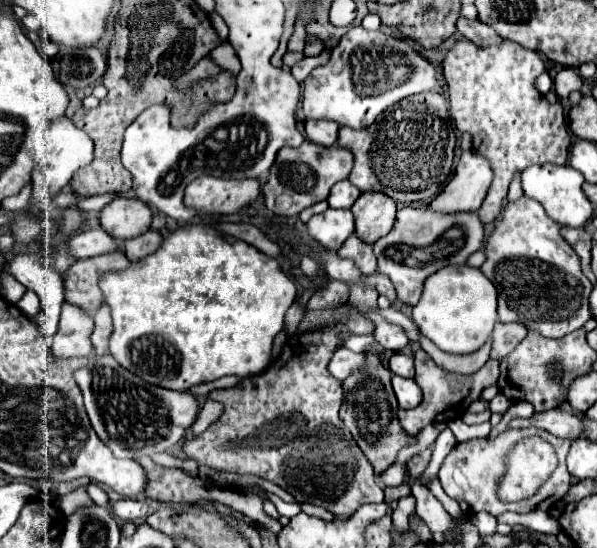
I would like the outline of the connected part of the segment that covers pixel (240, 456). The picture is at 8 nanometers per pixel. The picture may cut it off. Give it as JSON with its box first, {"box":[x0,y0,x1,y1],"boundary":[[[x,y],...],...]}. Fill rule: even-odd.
{"box":[183,310,383,516],"boundary":[[[339,310],[335,322],[327,328],[321,328],[319,334],[307,332],[297,334],[287,340],[281,350],[279,360],[271,366],[271,370],[263,376],[243,378],[233,388],[213,390],[209,398],[225,404],[223,416],[213,422],[203,434],[187,436],[183,442],[183,452],[187,458],[197,464],[205,464],[219,472],[235,472],[235,474],[253,474],[263,480],[269,480],[283,490],[287,490],[297,502],[309,502],[315,506],[323,506],[333,514],[351,516],[359,506],[367,502],[383,502],[383,490],[377,486],[373,478],[373,466],[361,452],[361,448],[353,442],[349,430],[343,426],[339,418],[339,408],[343,400],[343,388],[337,378],[333,378],[327,370],[327,362],[335,348],[341,346],[343,338],[349,334],[367,334],[373,336],[373,322],[361,316],[355,310]]]}

